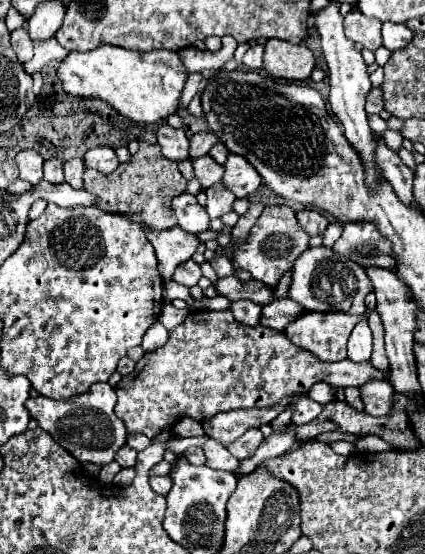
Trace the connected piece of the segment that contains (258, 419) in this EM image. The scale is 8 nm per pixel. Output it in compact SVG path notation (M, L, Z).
M294 396L282 400L274 408L252 408L252 410L230 410L218 412L212 418L202 420L202 428L206 436L218 440L220 444L228 446L232 440L240 438L248 428L260 428L262 424L270 424L290 402Z

